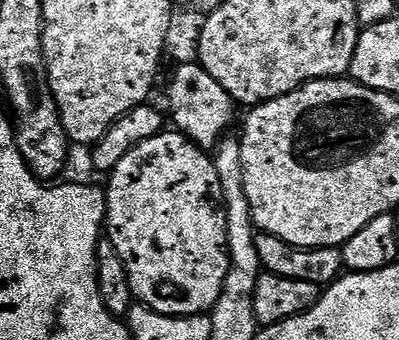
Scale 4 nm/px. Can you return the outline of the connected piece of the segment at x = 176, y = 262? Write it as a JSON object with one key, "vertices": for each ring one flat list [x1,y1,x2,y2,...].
{"vertices":[[161,131,129,151,107,181,106,237,122,255,133,298,167,317,211,314,228,274,228,228,215,160,184,134]]}

